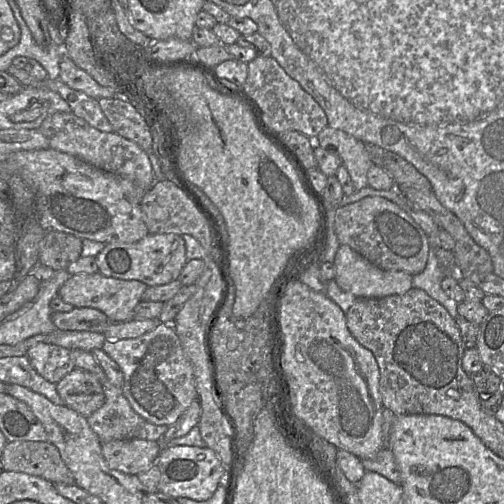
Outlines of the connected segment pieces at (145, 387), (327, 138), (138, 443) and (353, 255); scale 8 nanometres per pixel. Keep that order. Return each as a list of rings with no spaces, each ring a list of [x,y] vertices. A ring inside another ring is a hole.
[[[160,323],[137,338],[106,340],[102,350],[120,366],[122,394],[146,422],[171,426],[194,400],[198,400],[193,368],[173,324]]]
[[[325,127],[316,137],[320,148],[336,152],[350,175],[355,192],[368,186],[367,173],[373,165],[365,144],[346,132]]]
[[[140,438],[106,442],[101,447],[110,468],[130,475],[138,475],[156,464],[161,451],[159,442]]]
[[[340,245],[334,260],[335,281],[356,298],[402,295],[413,288],[412,277],[403,271],[383,270],[347,245]]]

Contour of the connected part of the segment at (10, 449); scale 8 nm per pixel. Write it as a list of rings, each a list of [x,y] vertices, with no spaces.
[[[8,441],[1,464],[5,471],[37,476],[53,484],[75,484],[59,450],[49,441]]]

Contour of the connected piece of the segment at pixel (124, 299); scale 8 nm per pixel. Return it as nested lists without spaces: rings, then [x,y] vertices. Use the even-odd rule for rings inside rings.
[[[98,271],[71,275],[60,287],[58,295],[74,307],[95,308],[103,312],[111,322],[124,322],[133,319],[135,309],[142,301],[142,295],[147,288],[143,282],[106,277]]]

